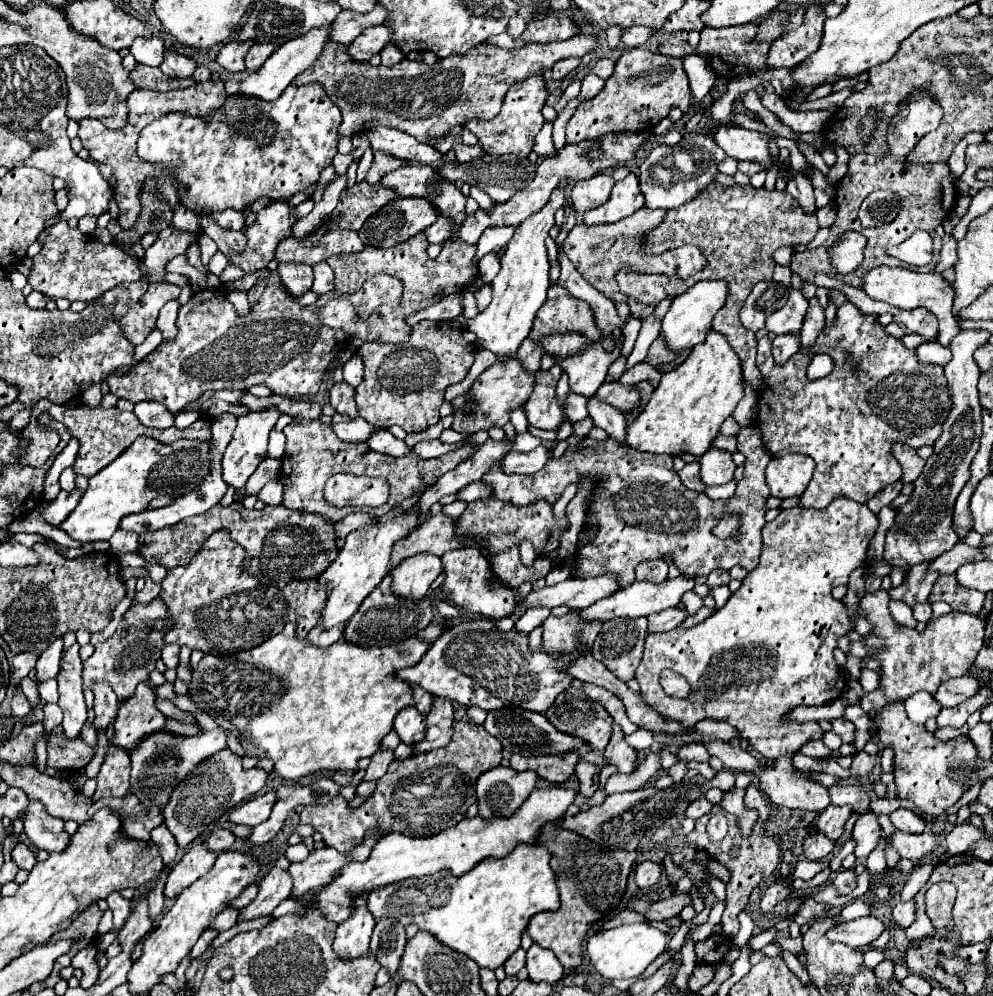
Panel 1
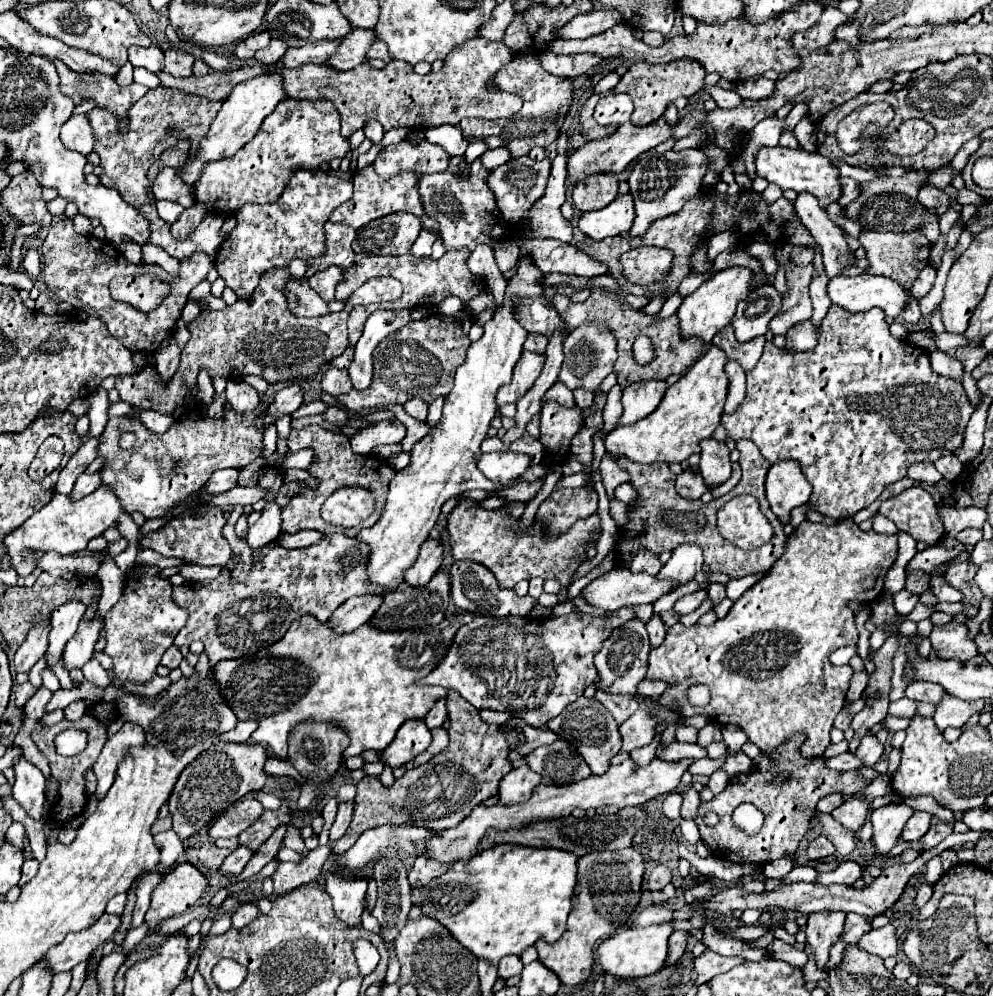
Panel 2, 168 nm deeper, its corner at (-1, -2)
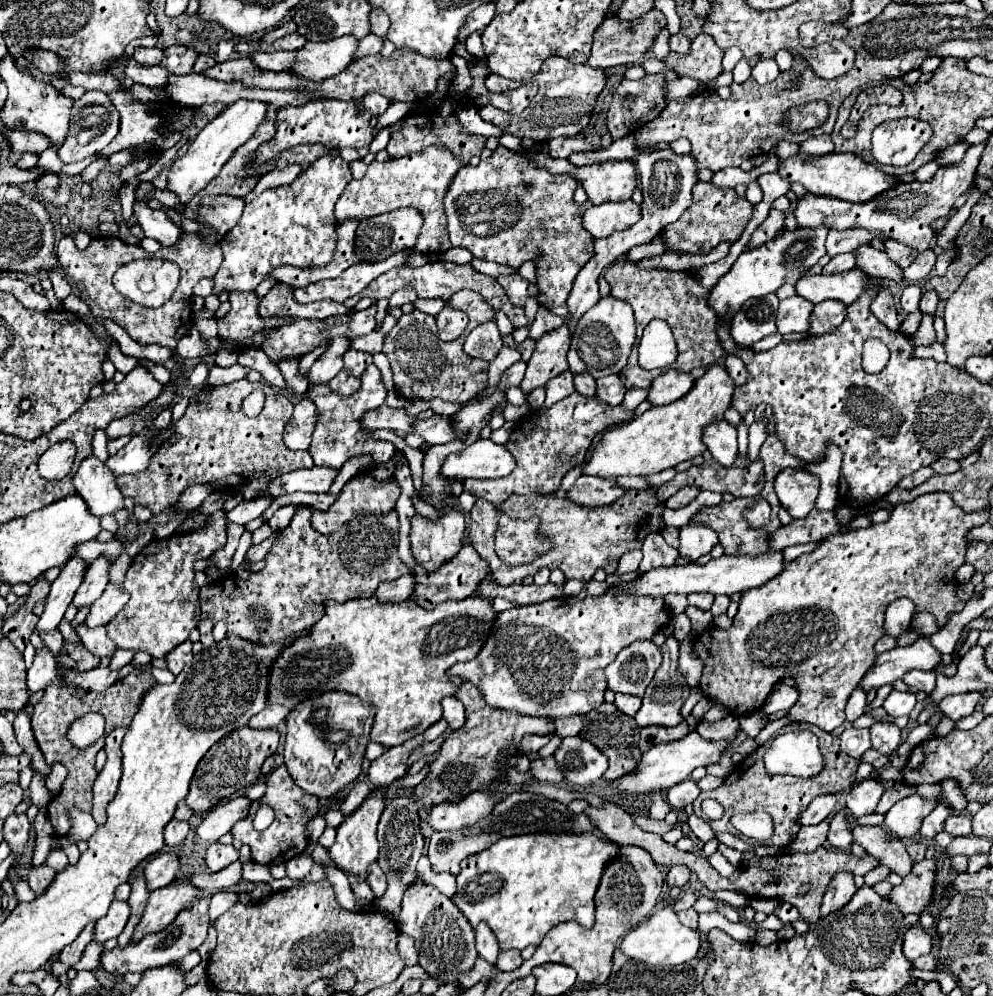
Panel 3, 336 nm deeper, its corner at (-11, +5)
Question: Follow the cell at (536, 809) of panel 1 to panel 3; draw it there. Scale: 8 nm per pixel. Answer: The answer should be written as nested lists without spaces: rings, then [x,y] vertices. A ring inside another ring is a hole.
[[[691,731],[687,737],[683,737],[681,741],[671,741],[671,743],[659,743],[653,745],[649,751],[643,753],[639,765],[619,777],[619,781],[613,781],[613,785],[617,787],[619,793],[629,793],[629,795],[645,795],[645,793],[653,793],[653,791],[663,791],[663,789],[671,789],[673,785],[689,779],[691,771],[699,765],[707,767],[709,763],[717,763],[721,753],[725,751],[725,745],[731,739],[725,741],[705,741],[699,737],[697,731]]]

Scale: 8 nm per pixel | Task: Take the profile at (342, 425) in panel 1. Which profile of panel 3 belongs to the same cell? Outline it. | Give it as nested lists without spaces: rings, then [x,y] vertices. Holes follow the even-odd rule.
[[[435,415],[435,417],[427,419],[427,421],[413,421],[411,433],[423,437],[427,441],[427,445],[449,443],[449,441],[459,437],[459,433],[451,429],[451,423],[443,415]]]

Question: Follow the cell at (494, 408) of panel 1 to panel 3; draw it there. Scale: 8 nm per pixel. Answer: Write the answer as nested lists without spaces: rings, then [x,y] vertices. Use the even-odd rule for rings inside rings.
[[[567,325],[555,329],[555,333],[545,333],[545,337],[537,341],[537,347],[527,363],[525,379],[519,385],[523,393],[531,393],[533,389],[543,387],[549,379],[569,369],[565,359],[569,351],[569,343],[571,339]]]

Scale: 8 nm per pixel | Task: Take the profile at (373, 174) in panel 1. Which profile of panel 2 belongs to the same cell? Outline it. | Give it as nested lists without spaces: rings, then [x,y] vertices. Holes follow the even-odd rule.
[[[407,140],[387,146],[379,152],[377,160],[373,162],[373,168],[381,172],[381,176],[389,178],[403,170],[417,170],[421,174],[429,172],[445,172],[449,166],[449,154],[427,140],[421,140],[419,144],[411,144]]]

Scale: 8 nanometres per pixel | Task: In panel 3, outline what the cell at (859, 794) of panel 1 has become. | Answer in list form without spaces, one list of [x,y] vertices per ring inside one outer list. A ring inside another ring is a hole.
[[[829,793],[829,795],[819,795],[815,797],[815,801],[801,813],[799,823],[801,825],[817,825],[821,823],[825,817],[829,817],[837,807],[837,795]]]

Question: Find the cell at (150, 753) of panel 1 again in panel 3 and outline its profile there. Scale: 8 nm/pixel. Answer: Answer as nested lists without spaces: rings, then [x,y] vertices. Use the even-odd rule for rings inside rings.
[[[267,705],[261,713],[251,717],[247,723],[251,729],[275,729],[287,717],[287,709],[283,705]]]

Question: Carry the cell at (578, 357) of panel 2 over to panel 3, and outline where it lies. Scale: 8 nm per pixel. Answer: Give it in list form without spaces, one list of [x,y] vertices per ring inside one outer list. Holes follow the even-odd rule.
[[[603,297],[577,323],[577,331],[571,337],[571,349],[567,353],[569,369],[573,373],[589,373],[595,379],[619,373],[629,359],[633,341],[635,341],[635,321],[631,305],[615,297]]]

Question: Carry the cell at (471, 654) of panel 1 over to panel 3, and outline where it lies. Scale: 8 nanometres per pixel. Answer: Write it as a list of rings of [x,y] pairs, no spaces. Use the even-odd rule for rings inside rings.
[[[607,591],[605,595],[601,597],[585,597],[583,601],[579,601],[577,597],[561,597],[561,599],[549,599],[549,601],[543,601],[543,603],[537,603],[537,605],[525,605],[525,607],[513,607],[513,609],[507,609],[507,611],[501,611],[497,613],[495,621],[493,621],[493,627],[491,627],[491,633],[483,645],[483,649],[479,651],[479,655],[467,663],[457,663],[453,665],[447,675],[457,675],[465,681],[471,681],[483,695],[483,699],[493,705],[493,707],[499,707],[499,709],[507,709],[507,711],[515,711],[515,713],[523,713],[523,715],[533,715],[533,717],[569,717],[573,713],[589,713],[591,709],[599,707],[601,701],[603,701],[603,693],[607,689],[607,681],[605,681],[605,675],[603,675],[603,669],[617,657],[617,653],[633,643],[635,639],[651,639],[653,633],[657,629],[661,629],[667,621],[671,619],[671,613],[669,609],[663,605],[663,597],[625,597],[625,595],[619,595],[615,597],[611,591]]]

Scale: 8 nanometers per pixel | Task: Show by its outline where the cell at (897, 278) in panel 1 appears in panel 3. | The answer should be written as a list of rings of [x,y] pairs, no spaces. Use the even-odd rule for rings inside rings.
[[[849,269],[837,275],[807,275],[797,281],[797,295],[807,297],[811,303],[827,299],[841,301],[843,305],[855,303],[865,287],[873,287],[877,293],[885,289],[885,281],[865,275],[861,269]]]

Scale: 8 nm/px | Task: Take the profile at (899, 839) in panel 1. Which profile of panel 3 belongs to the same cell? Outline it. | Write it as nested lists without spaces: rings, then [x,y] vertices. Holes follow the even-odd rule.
[[[969,813],[951,815],[945,821],[945,831],[951,835],[971,835],[971,815]]]

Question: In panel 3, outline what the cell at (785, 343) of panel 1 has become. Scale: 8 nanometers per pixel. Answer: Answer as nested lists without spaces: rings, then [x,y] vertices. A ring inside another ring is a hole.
[[[821,301],[815,305],[811,315],[811,327],[807,335],[821,337],[831,333],[845,319],[845,305],[839,301]]]

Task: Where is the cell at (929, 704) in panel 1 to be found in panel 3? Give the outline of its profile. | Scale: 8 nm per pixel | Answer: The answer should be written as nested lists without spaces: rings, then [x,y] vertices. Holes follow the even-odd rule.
[[[891,691],[889,697],[885,699],[883,707],[885,711],[891,715],[891,717],[903,717],[903,715],[909,715],[911,709],[915,707],[917,699],[915,699],[915,693],[901,693],[901,691]]]

